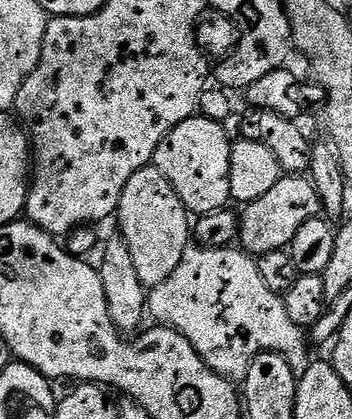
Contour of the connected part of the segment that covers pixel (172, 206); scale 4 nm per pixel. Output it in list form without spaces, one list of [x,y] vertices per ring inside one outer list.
[[[153,164],[136,172],[136,176],[124,184],[116,211],[117,218],[118,226],[122,229],[119,230],[120,237],[126,241],[128,252],[132,252],[140,280],[147,288],[164,284],[191,245],[192,218],[180,196],[176,196],[172,184],[168,184],[168,180]]]

